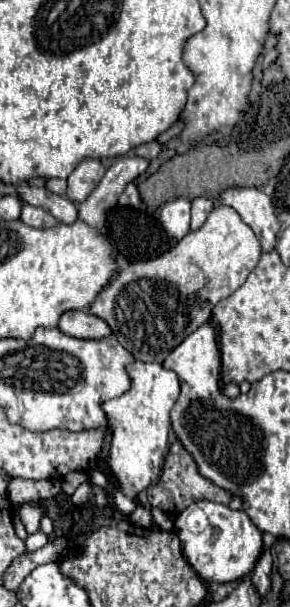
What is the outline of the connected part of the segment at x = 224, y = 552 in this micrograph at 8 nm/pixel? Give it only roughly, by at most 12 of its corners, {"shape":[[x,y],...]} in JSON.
{"shape":[[214,501],[176,517],[204,581],[248,577],[264,551],[248,515]]}

